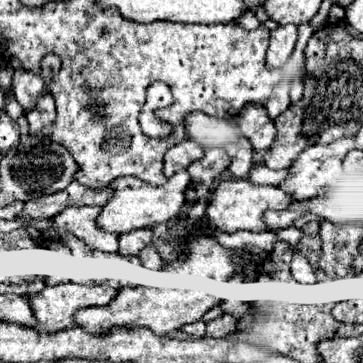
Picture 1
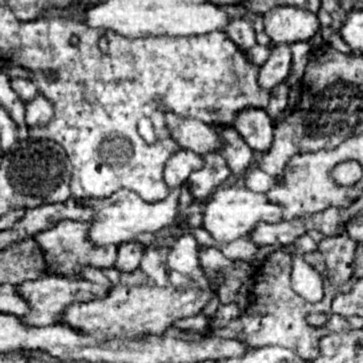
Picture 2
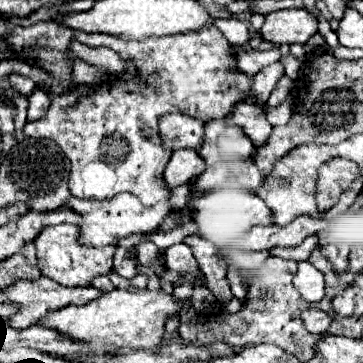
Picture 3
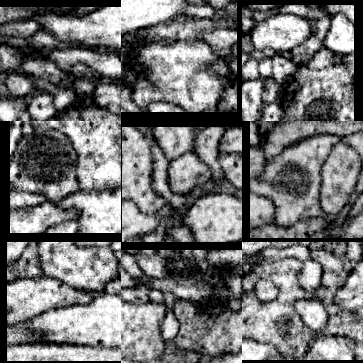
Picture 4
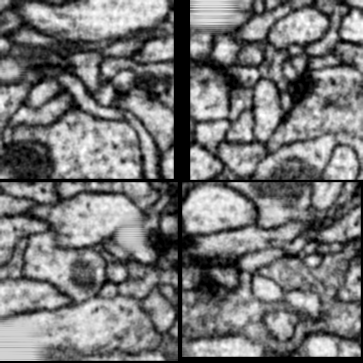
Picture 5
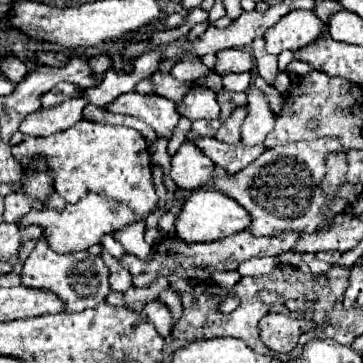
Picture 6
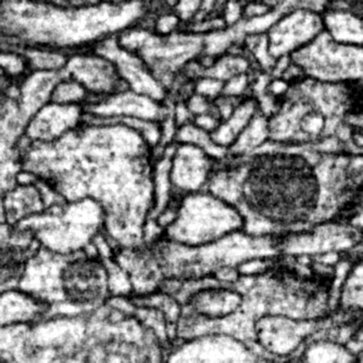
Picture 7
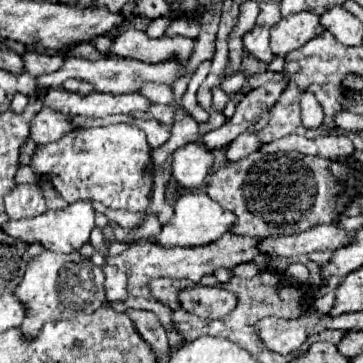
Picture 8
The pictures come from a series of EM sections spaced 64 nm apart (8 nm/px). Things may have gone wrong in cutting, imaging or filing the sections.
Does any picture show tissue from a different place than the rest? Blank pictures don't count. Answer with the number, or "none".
none

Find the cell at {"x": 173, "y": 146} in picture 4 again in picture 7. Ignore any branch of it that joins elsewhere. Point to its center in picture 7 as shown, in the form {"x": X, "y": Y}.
{"x": 122, "y": 104}

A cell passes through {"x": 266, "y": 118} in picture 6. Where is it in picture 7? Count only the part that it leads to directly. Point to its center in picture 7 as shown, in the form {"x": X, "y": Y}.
{"x": 253, "y": 136}

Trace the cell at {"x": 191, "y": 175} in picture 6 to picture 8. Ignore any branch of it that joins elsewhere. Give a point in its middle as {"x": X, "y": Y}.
{"x": 192, "y": 163}

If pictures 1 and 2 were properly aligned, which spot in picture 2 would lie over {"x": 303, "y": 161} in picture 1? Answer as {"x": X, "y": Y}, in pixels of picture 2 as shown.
{"x": 302, "y": 169}

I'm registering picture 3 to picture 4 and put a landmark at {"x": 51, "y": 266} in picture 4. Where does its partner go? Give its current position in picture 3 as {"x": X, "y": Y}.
{"x": 45, "y": 268}

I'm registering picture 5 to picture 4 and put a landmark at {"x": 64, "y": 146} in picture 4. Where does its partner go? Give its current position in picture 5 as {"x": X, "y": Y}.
{"x": 46, "y": 152}

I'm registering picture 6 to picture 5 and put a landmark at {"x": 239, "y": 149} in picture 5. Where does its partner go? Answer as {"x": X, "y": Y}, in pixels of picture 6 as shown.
{"x": 231, "y": 151}

